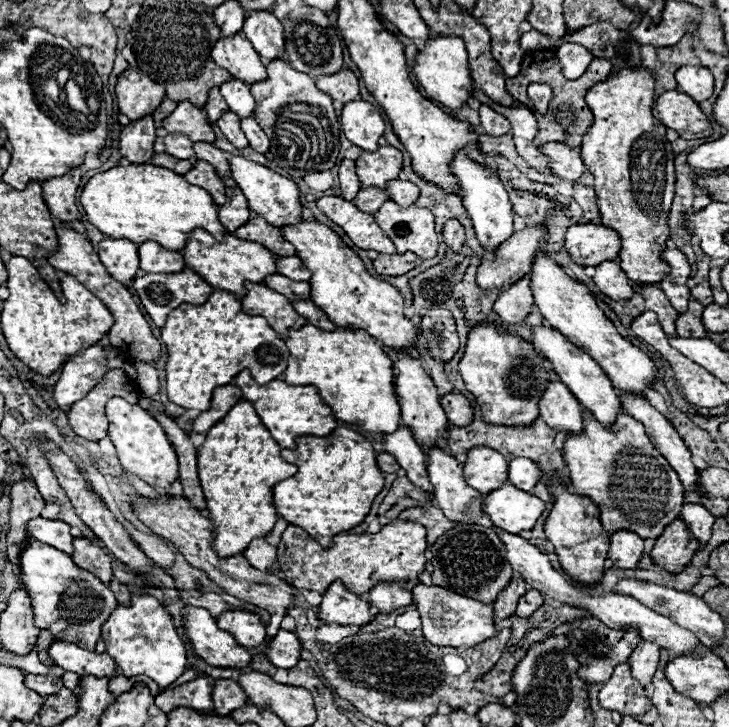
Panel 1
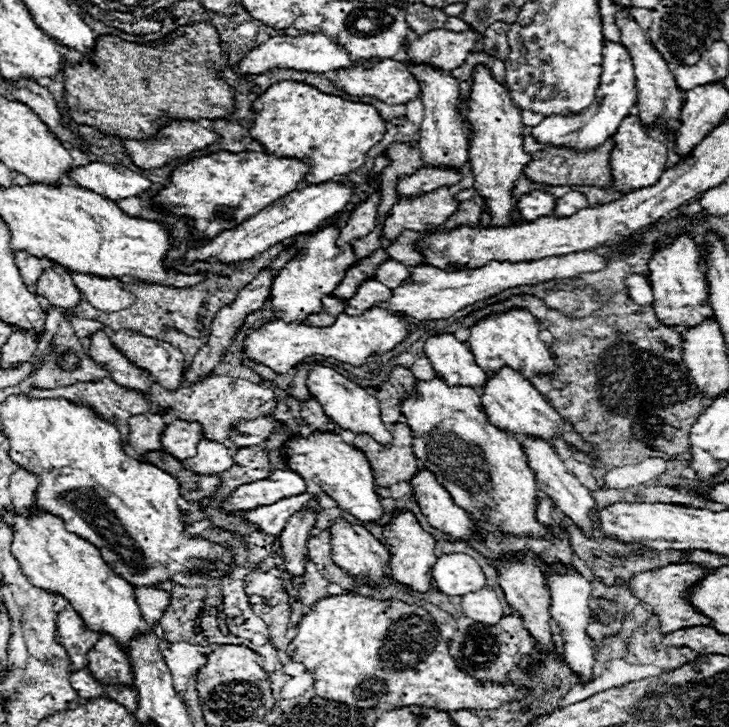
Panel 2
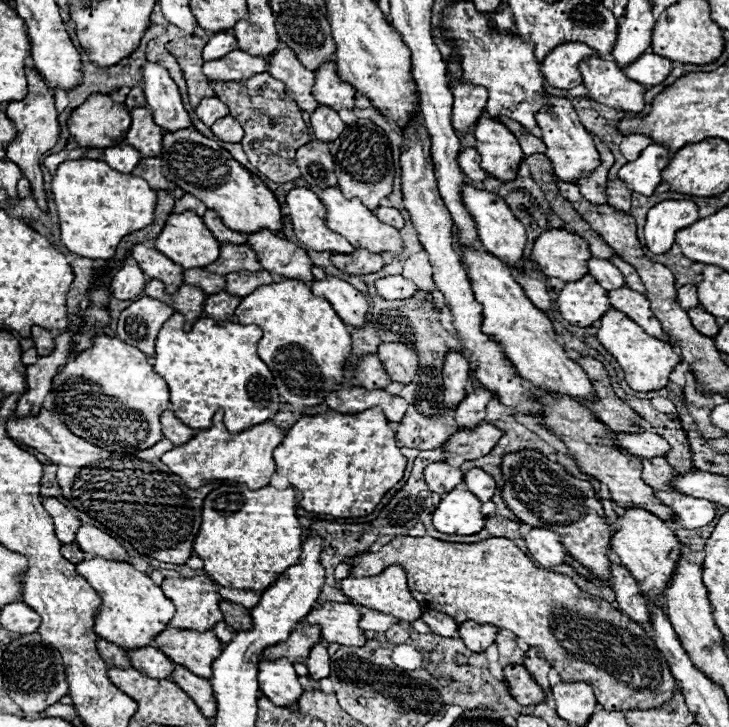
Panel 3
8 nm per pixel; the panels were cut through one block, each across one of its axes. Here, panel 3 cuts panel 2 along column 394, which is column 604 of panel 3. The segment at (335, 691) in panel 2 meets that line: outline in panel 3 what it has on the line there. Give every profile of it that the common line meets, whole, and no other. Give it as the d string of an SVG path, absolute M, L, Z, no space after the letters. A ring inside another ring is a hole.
M396 536L394 540L390 540L386 546L382 546L378 552L362 552L358 556L348 556L344 558L344 562L350 564L350 574L352 576L378 576L384 568L388 566L394 566L394 564L400 564L404 570L406 570L406 576L408 576L408 588L412 592L412 596L426 608L438 608L440 612L448 612L458 624L466 622L466 620L474 620L478 624L492 624L492 626L498 626L500 630L512 630L520 640L524 640L526 644L530 646L536 646L540 648L542 656L552 664L552 668L558 670L558 674L562 676L564 682L588 682L592 688L594 688L594 694L596 694L596 700L600 706L604 706L604 710L632 710L632 708L642 708L642 710L648 710L648 708L656 708L656 706L662 706L664 702L668 702L674 694L674 688L676 688L676 680L672 678L670 670L668 670L668 664L666 664L666 658L660 654L660 650L654 646L652 638L648 638L646 630L640 628L634 620L630 620L628 616L624 616L622 612L618 612L616 608L612 608L606 600L602 598L596 598L596 596L590 596L586 592L582 592L572 578L564 576L564 574L558 574L558 572L550 572L550 570L544 570L544 568L538 568L534 566L534 562L508 538L504 536L496 536L496 538L488 538L488 540L482 540L482 542L474 542L474 544L458 544L458 542L442 542L438 538L432 538L432 536L422 536L422 538L414 538L414 536Z

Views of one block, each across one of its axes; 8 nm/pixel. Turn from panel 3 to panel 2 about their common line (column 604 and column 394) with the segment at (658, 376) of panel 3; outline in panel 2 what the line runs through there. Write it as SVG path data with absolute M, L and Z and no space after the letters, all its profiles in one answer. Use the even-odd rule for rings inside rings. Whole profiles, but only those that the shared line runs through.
M372 308L362 316L348 316L340 314L336 322L328 328L304 326L304 324L286 324L282 320L268 320L258 330L248 330L246 338L246 356L258 364L270 366L276 374L286 374L296 364L304 362L310 356L322 354L326 358L334 358L338 362L350 366L362 366L372 354L386 354L402 340L410 336L408 326L412 324L410 318L392 314L382 308Z

